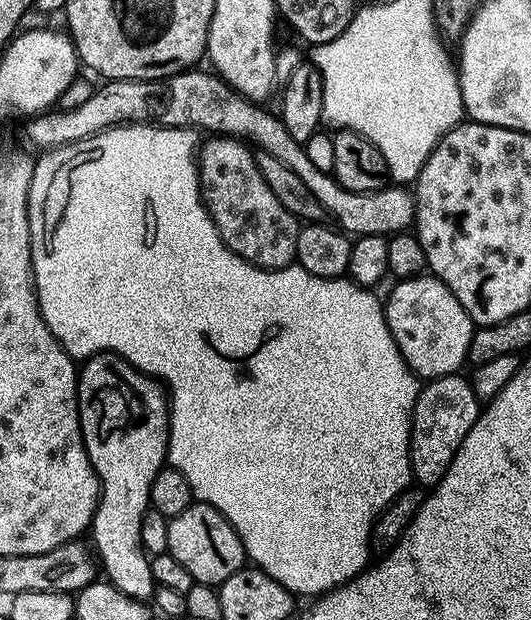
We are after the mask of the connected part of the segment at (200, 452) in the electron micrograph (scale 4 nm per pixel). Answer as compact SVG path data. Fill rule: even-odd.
M128 123L119 124L101 133L85 138L83 141L65 144L59 148L46 150L36 160L33 171L33 183L29 187L29 199L27 200L27 214L29 215L29 231L31 232L31 273L35 276L35 296L39 299L39 309L43 313L45 323L49 331L63 344L63 349L72 359L86 359L94 357L97 353L118 353L129 364L140 369L148 377L158 379L169 390L169 412L171 414L171 438L167 441L167 461L170 468L181 471L185 480L189 482L191 496L196 502L212 505L237 531L237 535L243 544L243 550L247 553L250 564L268 573L281 587L285 587L293 595L300 598L315 599L335 589L339 585L345 585L354 577L358 577L364 569L368 568L371 557L371 532L375 529L375 520L383 513L383 508L406 487L412 484L411 475L411 416L415 410L415 404L419 398L421 388L420 378L415 376L414 371L405 363L397 343L387 326L387 320L383 314L383 305L374 297L370 288L356 285L351 279L336 279L333 277L318 277L309 275L309 271L299 268L298 264L292 263L286 269L260 269L258 265L251 265L242 261L229 246L221 239L213 219L207 213L207 206L203 203L203 190L199 184L199 166L197 164L197 150L201 145L201 137L194 128L171 128L156 123Z

